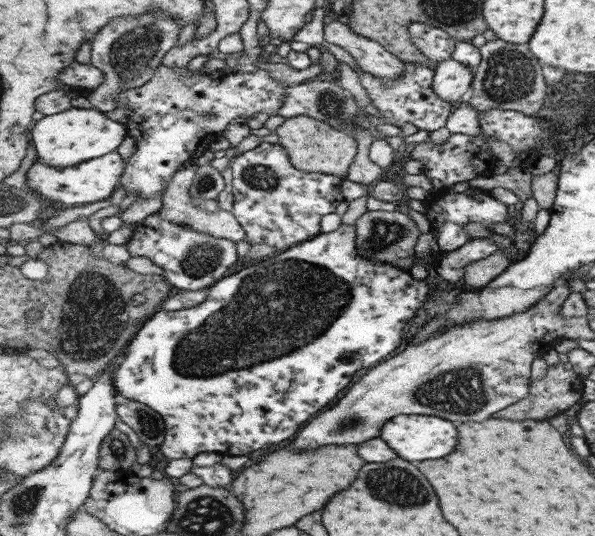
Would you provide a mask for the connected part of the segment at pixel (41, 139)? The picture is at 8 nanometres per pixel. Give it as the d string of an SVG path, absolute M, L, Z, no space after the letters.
M72 107L70 110L45 116L36 123L36 128L30 133L40 160L50 166L78 166L88 160L100 158L120 148L126 140L128 129L125 122L112 120L98 108L89 109Z

